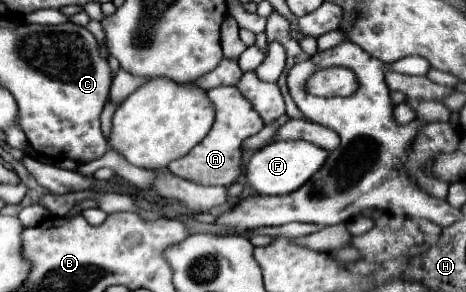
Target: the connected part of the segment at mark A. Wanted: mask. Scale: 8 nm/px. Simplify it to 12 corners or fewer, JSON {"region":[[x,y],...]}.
{"region":[[234,86],[208,90],[216,122],[168,166],[202,186],[242,176],[242,142],[264,122]]}

